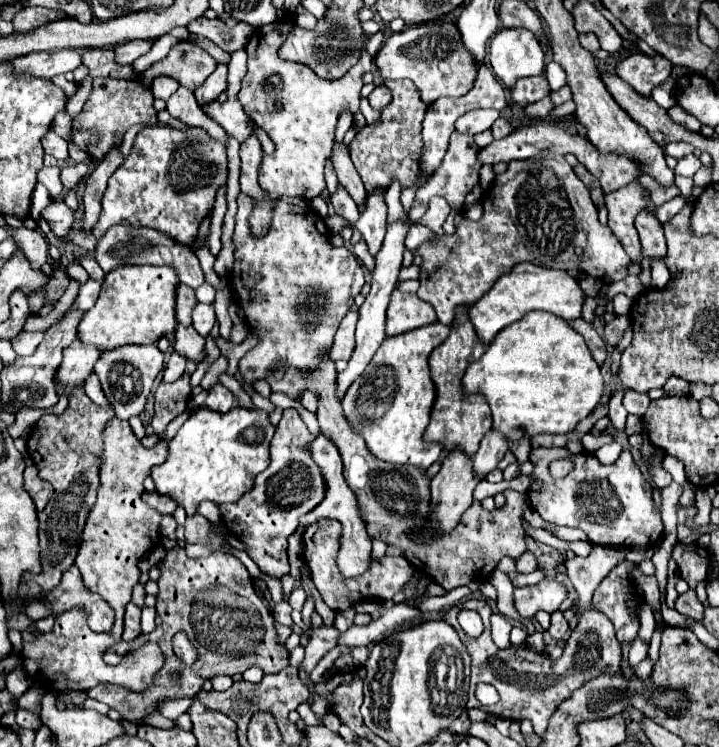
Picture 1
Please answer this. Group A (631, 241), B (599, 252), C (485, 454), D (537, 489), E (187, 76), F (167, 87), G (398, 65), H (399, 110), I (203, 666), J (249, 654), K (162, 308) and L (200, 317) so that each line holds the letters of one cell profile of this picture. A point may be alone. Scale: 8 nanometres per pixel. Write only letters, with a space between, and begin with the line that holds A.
A
B
C
D
E
F
G
H
I J
K
L

